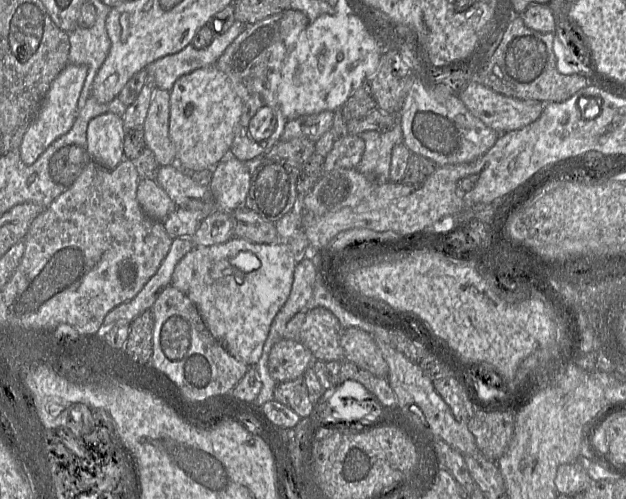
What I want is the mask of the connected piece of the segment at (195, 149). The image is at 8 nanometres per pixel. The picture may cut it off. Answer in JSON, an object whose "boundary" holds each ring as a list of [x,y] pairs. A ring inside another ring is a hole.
{"boundary":[[[215,66],[180,77],[170,91],[169,135],[176,150],[176,164],[184,171],[213,169],[230,150],[242,115],[242,100],[226,76]]]}

